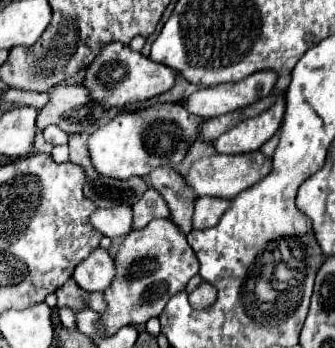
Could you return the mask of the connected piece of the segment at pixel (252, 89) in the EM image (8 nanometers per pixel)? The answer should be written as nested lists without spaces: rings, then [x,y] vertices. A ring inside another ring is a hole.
[[[257,71],[237,83],[225,83],[225,85],[221,83],[207,89],[199,89],[185,101],[185,105],[191,113],[203,119],[219,117],[235,109],[247,107],[263,99],[263,95],[267,97],[275,87],[277,77],[279,75],[273,75],[273,71],[261,71],[261,73]]]

